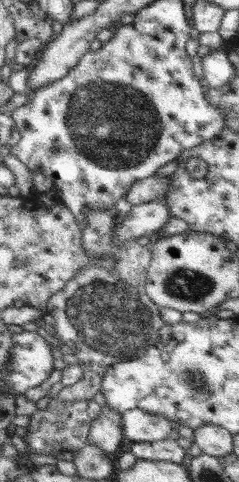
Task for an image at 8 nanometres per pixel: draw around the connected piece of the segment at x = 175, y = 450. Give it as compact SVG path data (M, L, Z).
M161 439L161 441L149 441L149 443L133 443L129 449L131 455L137 457L137 461L169 461L179 463L185 459L185 449L181 449L175 439Z

